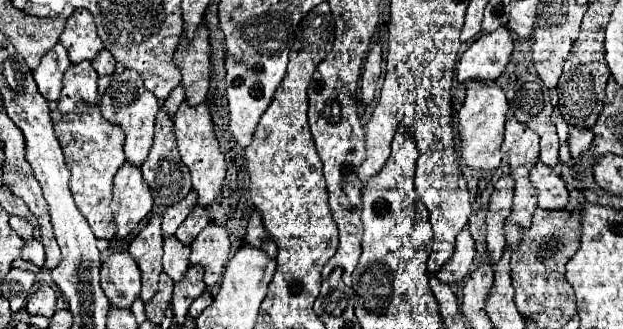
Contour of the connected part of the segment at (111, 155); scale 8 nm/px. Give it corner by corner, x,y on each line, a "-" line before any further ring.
79,103
73,113
63,115
61,121
55,123
55,135
61,143
65,165
71,173
71,191
81,215
91,225
95,237
113,239
115,221
111,213
111,189
113,177
127,161
123,155
123,131
101,117
99,107
89,107
87,103

